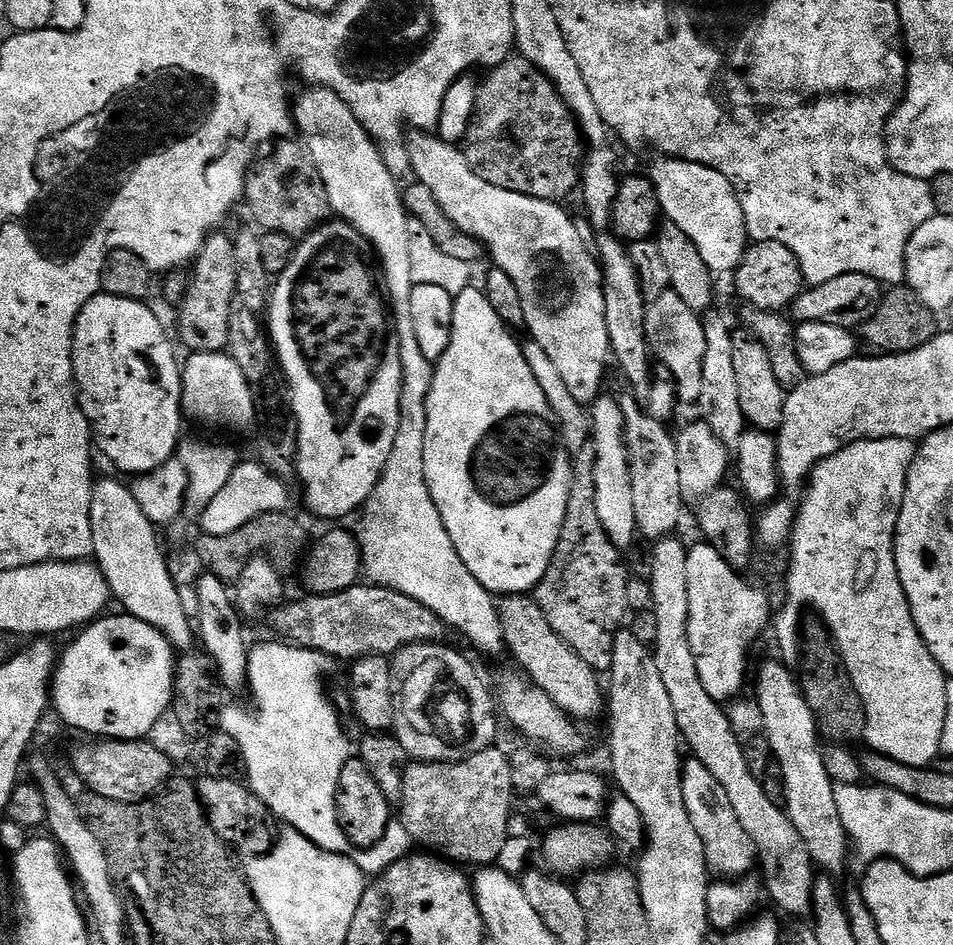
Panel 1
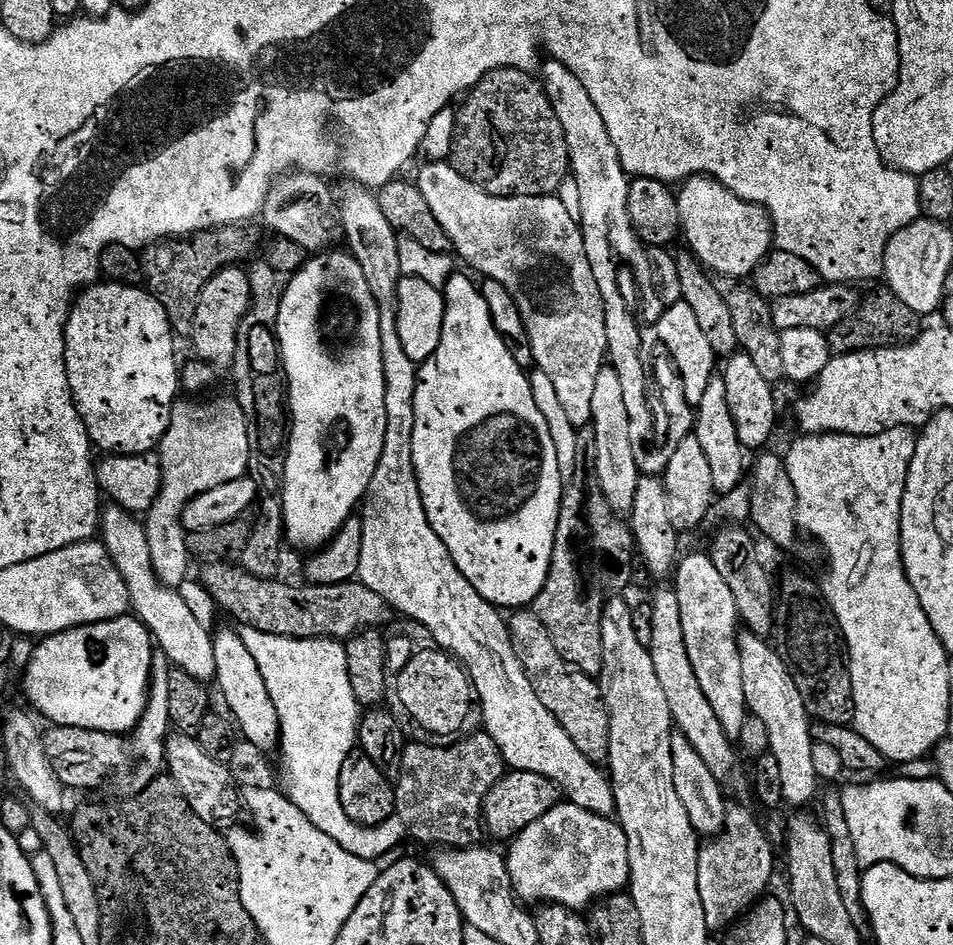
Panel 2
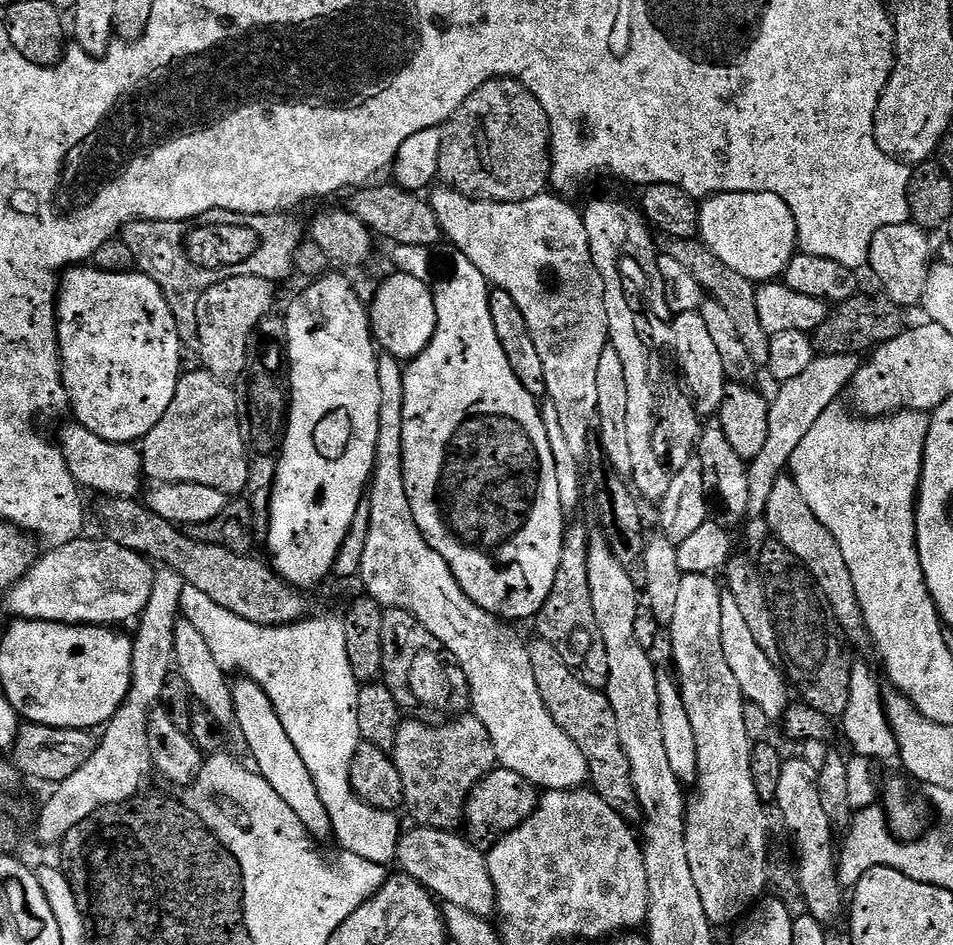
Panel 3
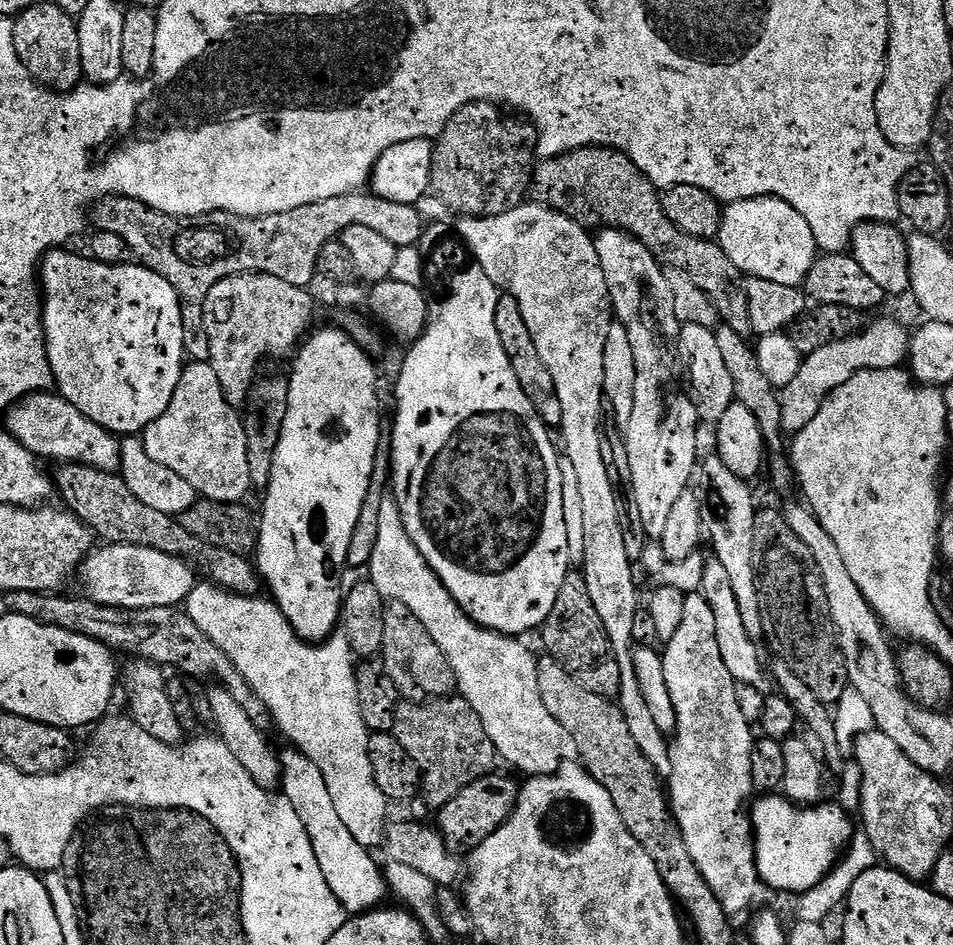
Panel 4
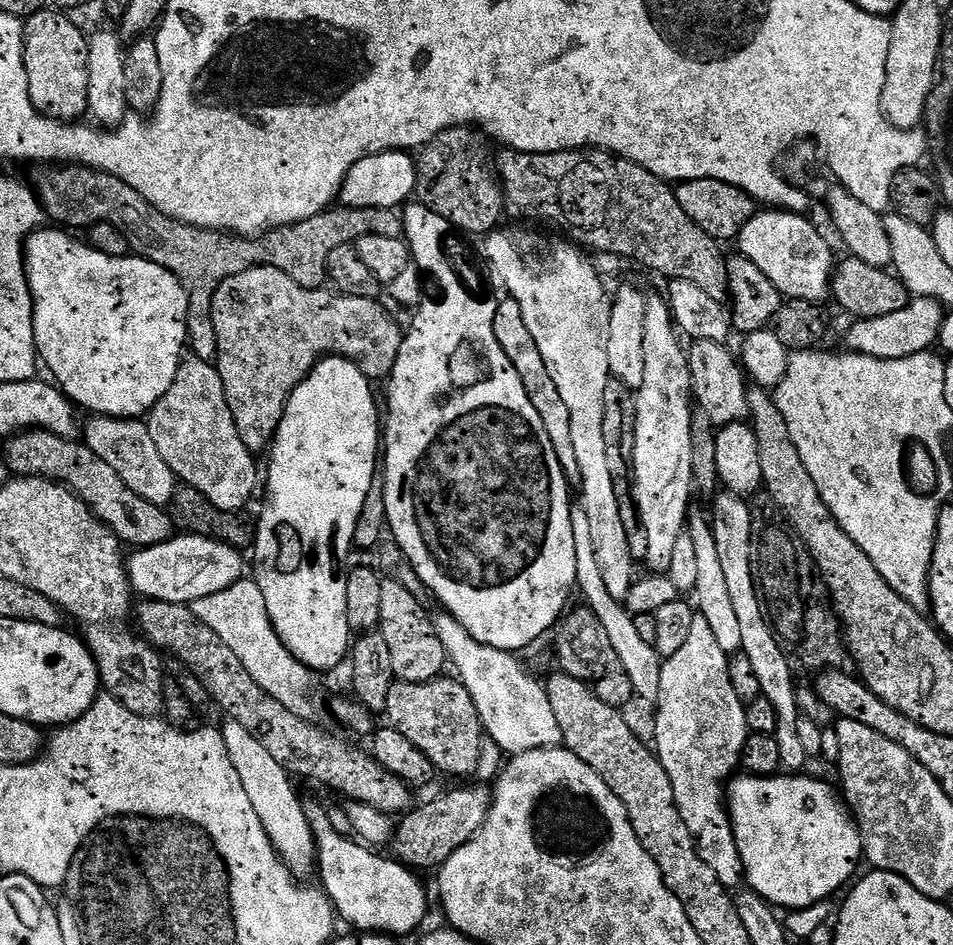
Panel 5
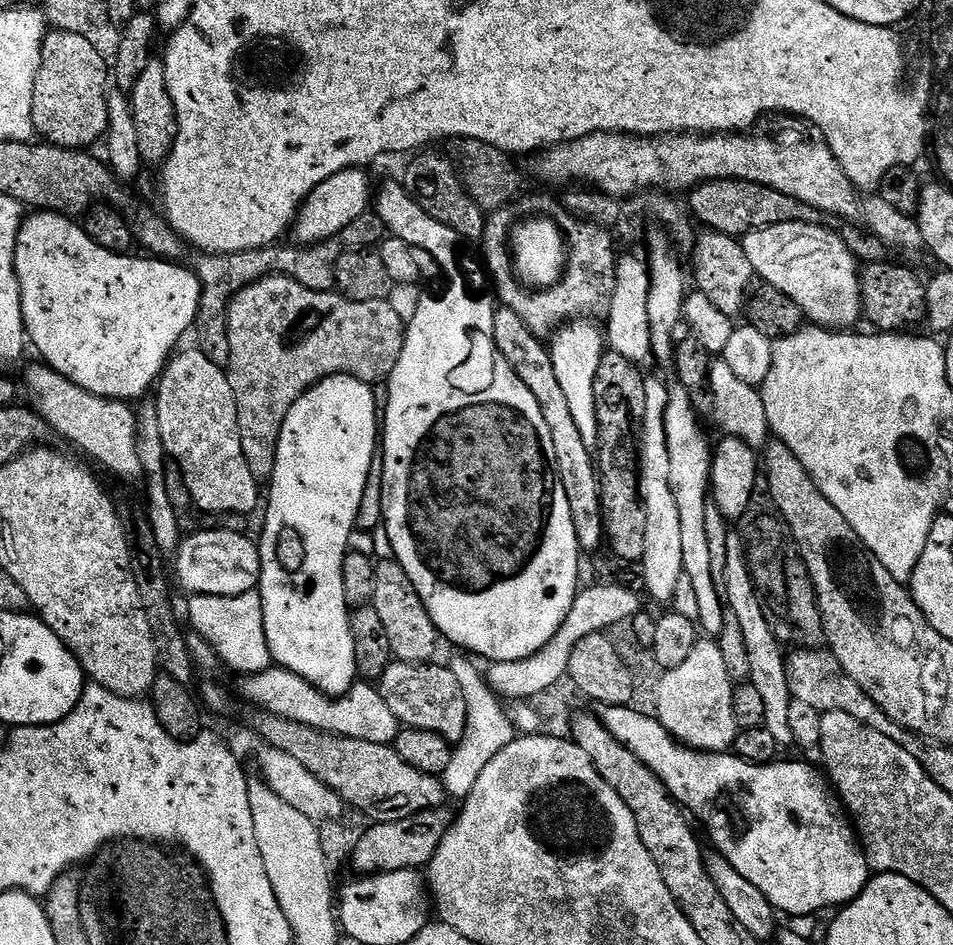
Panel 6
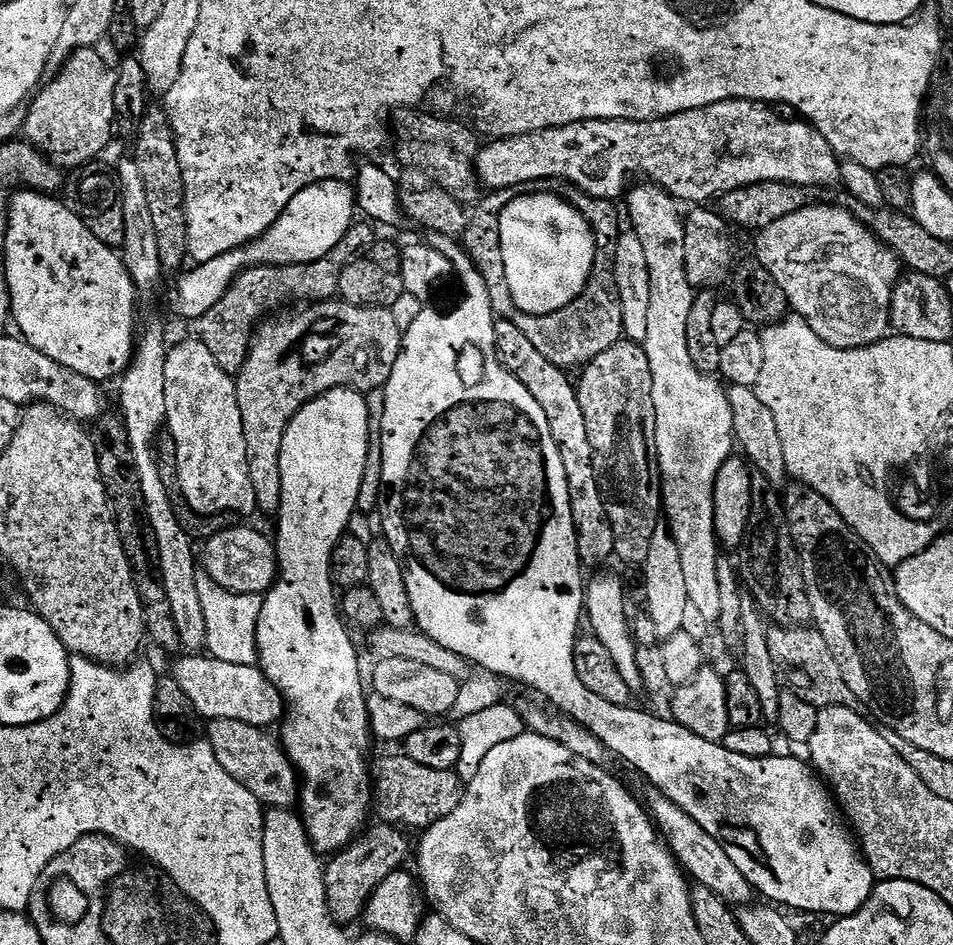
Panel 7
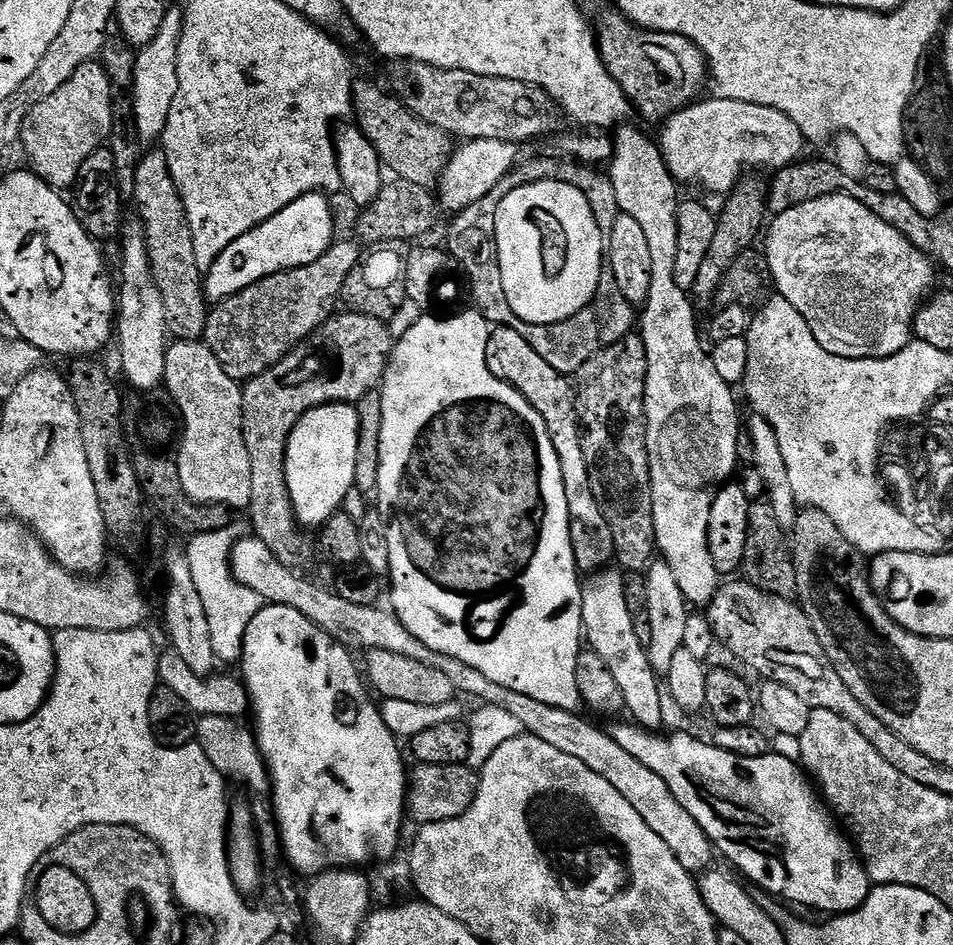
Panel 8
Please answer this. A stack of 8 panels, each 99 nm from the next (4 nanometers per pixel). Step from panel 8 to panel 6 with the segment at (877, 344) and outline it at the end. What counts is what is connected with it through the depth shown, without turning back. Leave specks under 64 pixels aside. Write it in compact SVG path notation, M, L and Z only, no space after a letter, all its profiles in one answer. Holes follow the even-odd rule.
M779 224L762 230L748 232L742 238L746 258L754 266L757 277L765 280L768 288L777 288L786 298L794 298L805 317L813 325L829 330L852 330L864 316L864 290L860 286L861 265L856 255L846 246L846 242L828 226L819 224Z

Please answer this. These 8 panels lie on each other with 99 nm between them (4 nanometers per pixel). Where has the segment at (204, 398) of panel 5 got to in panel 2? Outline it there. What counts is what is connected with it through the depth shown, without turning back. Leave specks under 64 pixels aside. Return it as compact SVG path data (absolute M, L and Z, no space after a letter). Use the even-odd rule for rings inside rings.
M216 396L213 400L184 398L172 410L172 421L160 439L158 455L162 466L162 486L154 506L146 514L146 527L153 541L168 540L181 531L180 519L186 506L206 490L243 480L250 469L250 438L246 414L239 399Z

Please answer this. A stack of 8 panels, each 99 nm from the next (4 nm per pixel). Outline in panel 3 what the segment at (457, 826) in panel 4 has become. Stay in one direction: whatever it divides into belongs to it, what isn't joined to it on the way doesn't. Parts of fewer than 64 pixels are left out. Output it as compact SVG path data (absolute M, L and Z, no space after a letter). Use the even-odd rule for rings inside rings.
M497 767L468 795L468 805L464 807L462 821L468 843L481 850L492 848L503 836L522 826L522 822L526 822L536 813L540 798L541 793L536 785L522 778L522 774L514 774L514 770Z

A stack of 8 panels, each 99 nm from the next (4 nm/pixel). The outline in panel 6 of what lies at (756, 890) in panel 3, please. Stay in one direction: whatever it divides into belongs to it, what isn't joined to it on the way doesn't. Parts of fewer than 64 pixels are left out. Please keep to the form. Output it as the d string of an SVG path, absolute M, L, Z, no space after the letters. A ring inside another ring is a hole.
M712 638L700 639L682 666L667 669L661 676L654 709L660 725L686 748L727 753L735 745L738 729L732 697L734 681L726 670L719 643Z

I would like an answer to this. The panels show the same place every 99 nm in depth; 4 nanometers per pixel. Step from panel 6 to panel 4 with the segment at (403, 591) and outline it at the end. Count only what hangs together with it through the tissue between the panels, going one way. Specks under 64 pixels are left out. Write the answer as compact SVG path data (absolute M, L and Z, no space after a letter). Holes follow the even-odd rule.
M389 603L385 607L386 630L382 634L384 674L408 702L443 700L457 691L456 675L438 642L430 638L430 630L414 618L410 606Z

